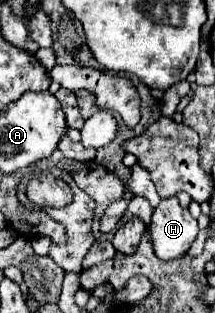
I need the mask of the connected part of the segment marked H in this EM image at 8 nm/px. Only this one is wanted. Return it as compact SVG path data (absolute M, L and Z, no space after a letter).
M170 197L154 209L150 235L158 259L172 261L186 255L198 235L198 223L188 209L180 207L176 197Z

